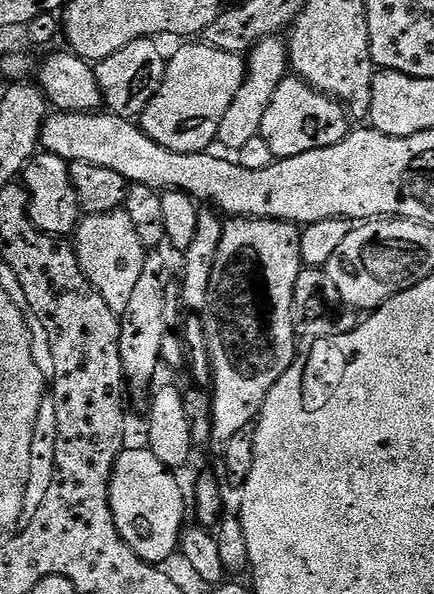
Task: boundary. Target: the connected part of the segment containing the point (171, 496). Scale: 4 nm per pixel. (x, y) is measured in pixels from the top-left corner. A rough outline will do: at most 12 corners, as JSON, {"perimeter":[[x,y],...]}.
{"perimeter":[[146,446],[125,447],[110,506],[147,564],[178,552],[184,492]]}

